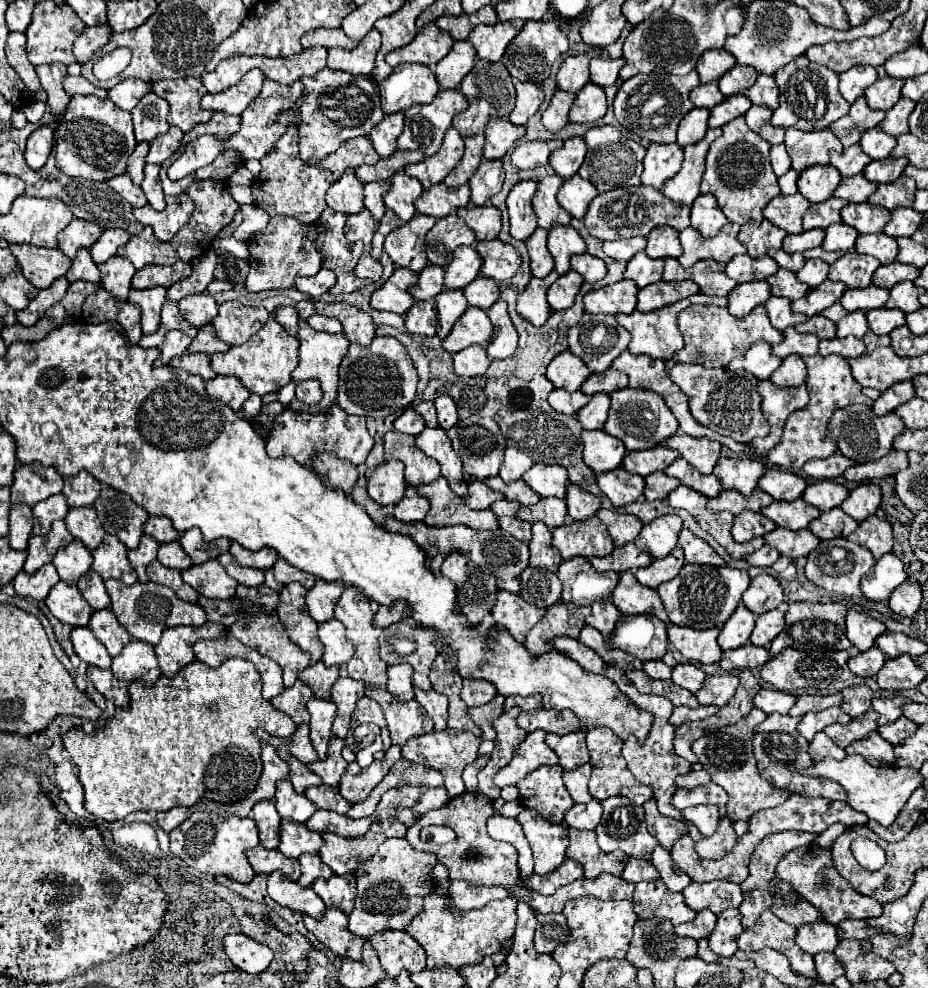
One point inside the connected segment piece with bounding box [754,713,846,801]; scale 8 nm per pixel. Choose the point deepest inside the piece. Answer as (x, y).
(781, 752)

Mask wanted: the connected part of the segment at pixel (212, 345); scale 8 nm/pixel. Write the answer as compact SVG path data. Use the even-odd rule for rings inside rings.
M208 323L204 327L198 329L196 339L190 343L188 353L226 353L226 349L230 349L230 345L226 345L222 339L218 339L218 335L214 333L214 327Z

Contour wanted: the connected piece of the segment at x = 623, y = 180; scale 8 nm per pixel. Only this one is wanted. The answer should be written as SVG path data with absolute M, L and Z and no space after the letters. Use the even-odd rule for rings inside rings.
M602 125L602 127L592 127L586 135L584 141L588 145L588 153L586 159L580 167L580 175L584 179L588 179L592 185L596 185L596 189L602 191L612 191L616 187L630 187L630 185L638 185L640 183L640 175L642 175L642 159L646 149L642 145L638 145L632 139L626 139L618 127L612 125Z

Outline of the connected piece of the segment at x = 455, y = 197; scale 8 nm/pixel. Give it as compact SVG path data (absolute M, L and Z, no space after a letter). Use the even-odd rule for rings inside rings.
M438 183L420 195L420 199L416 201L416 211L422 215L440 219L450 213L456 213L456 209L462 209L468 203L470 203L470 187L468 185L450 189L444 183Z

